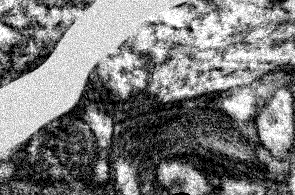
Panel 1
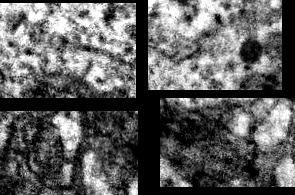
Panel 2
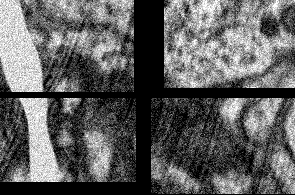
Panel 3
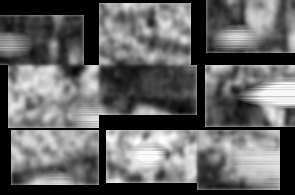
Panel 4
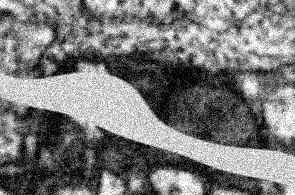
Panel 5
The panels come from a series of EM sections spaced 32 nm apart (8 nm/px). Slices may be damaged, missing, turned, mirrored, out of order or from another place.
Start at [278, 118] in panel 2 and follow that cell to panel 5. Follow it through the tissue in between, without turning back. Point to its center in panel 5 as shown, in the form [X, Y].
[283, 109]

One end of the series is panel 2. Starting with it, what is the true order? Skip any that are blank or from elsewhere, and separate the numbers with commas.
2, 3, 1, 4, 5

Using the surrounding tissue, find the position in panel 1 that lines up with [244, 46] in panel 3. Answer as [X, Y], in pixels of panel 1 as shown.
[242, 60]

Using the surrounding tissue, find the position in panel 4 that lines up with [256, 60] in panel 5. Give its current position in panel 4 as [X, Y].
[48, 158]

